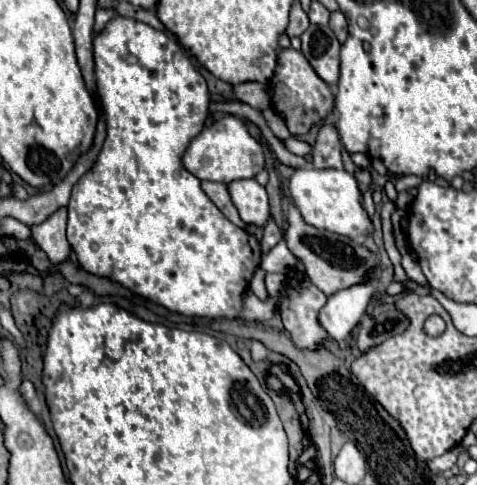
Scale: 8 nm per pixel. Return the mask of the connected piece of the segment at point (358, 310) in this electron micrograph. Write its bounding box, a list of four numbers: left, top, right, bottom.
[319,283,373,341]

